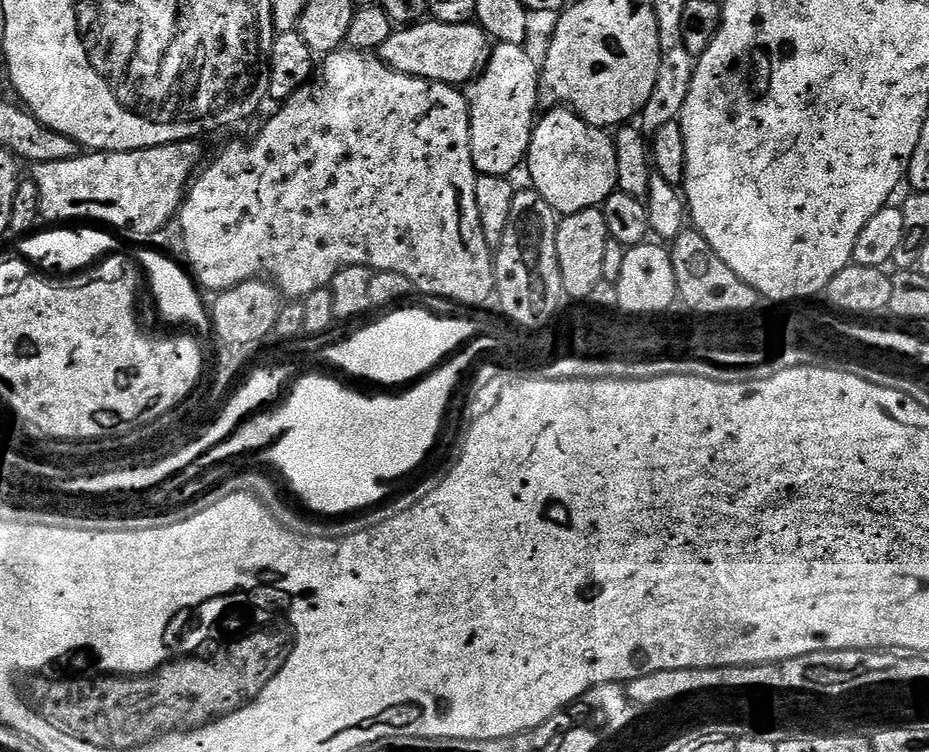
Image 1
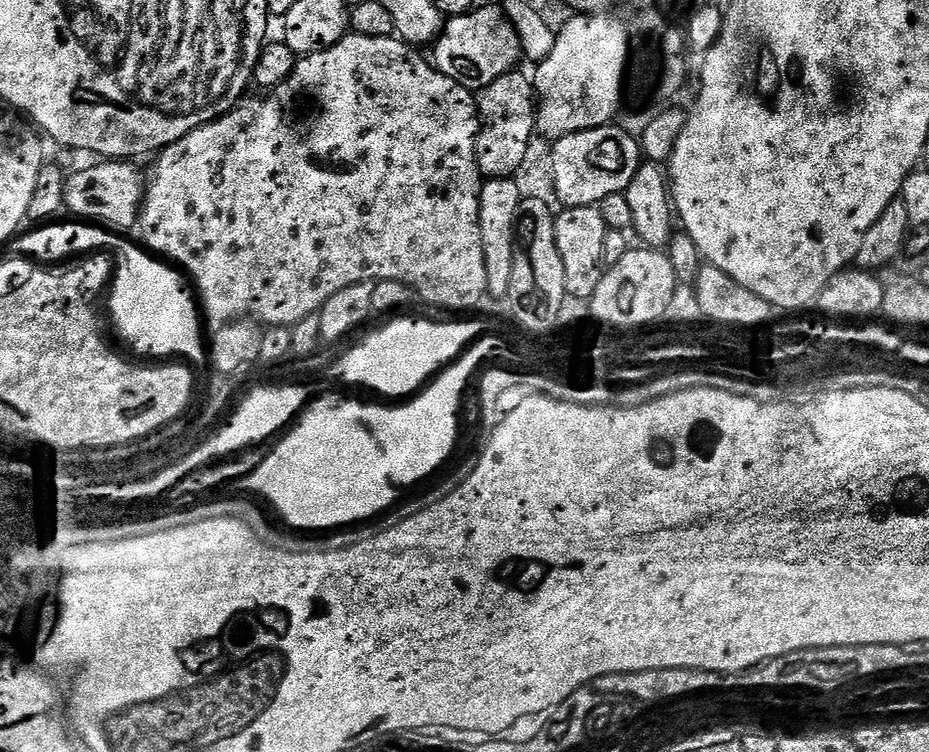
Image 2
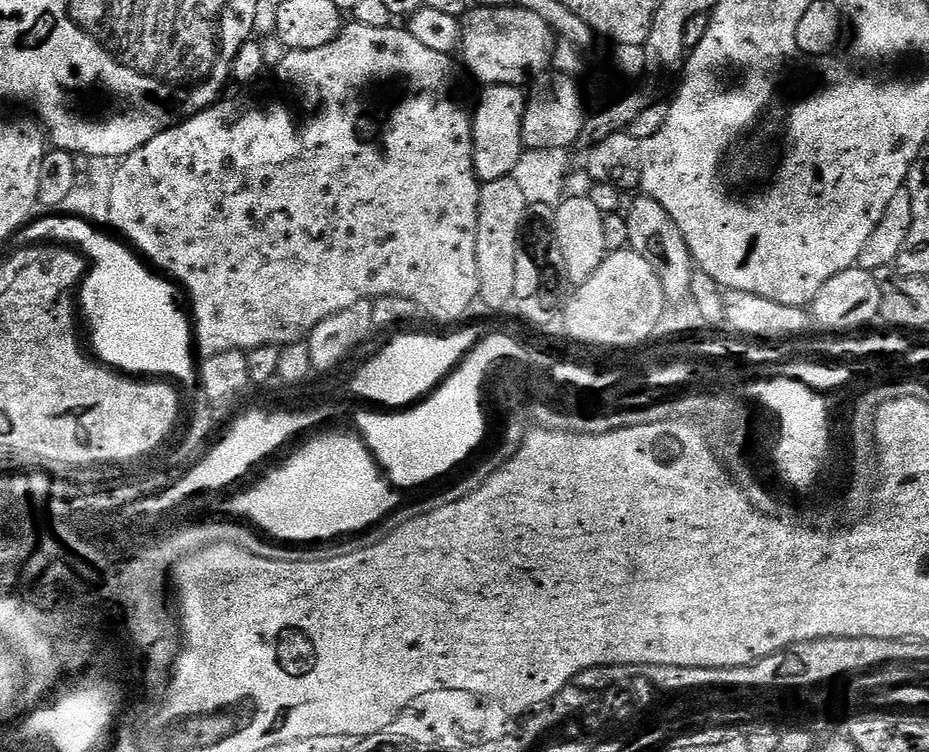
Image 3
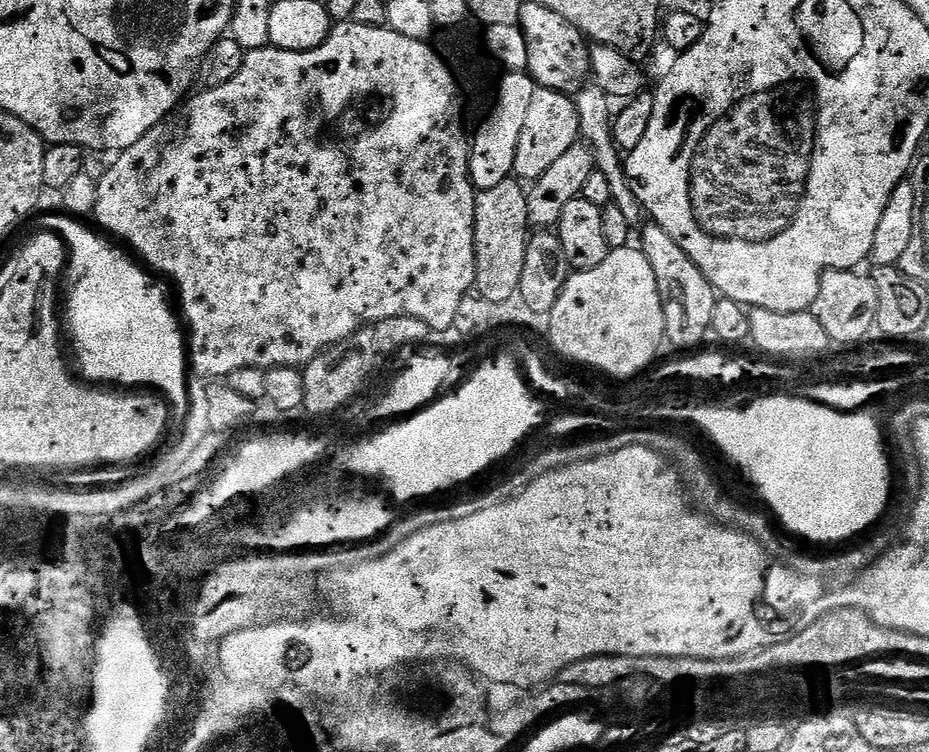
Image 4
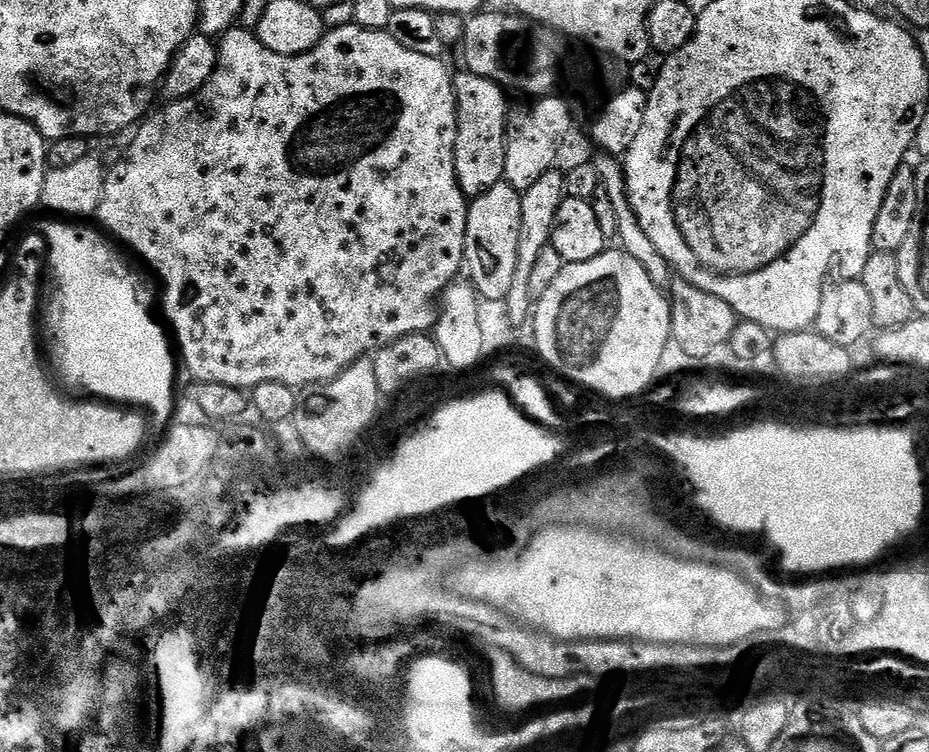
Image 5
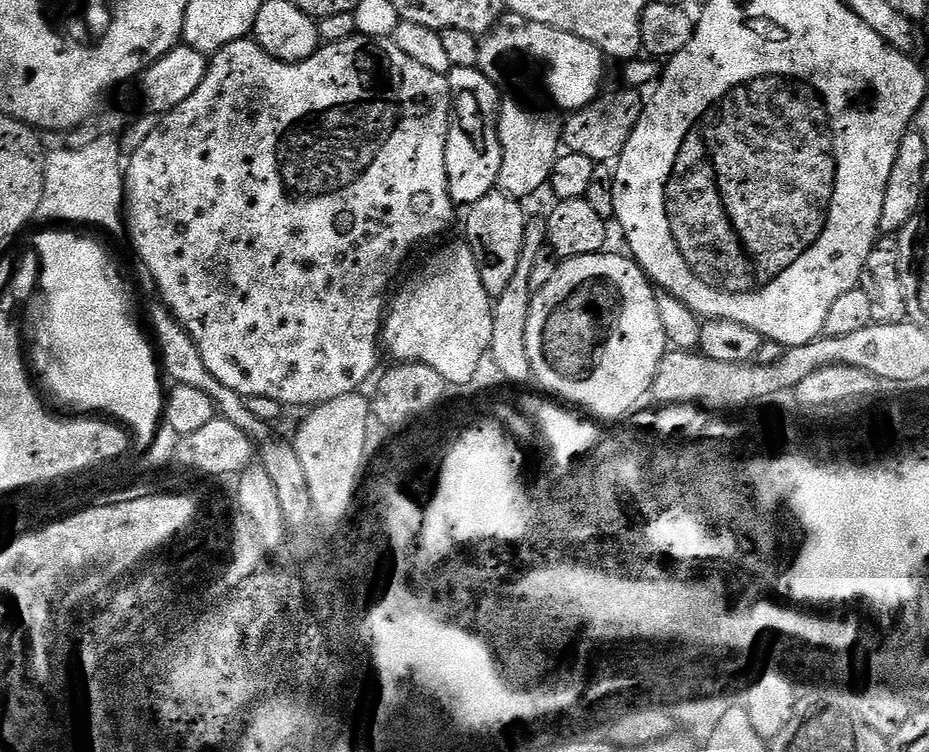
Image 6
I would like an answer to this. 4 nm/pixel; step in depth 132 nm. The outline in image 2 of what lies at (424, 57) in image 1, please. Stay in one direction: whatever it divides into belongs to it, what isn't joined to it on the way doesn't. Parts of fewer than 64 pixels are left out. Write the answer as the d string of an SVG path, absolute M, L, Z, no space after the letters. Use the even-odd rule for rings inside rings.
M479 8L466 15L449 17L430 55L431 63L446 78L454 78L463 88L473 90L490 86L490 82L513 71L522 60L520 39L507 16L499 9Z

